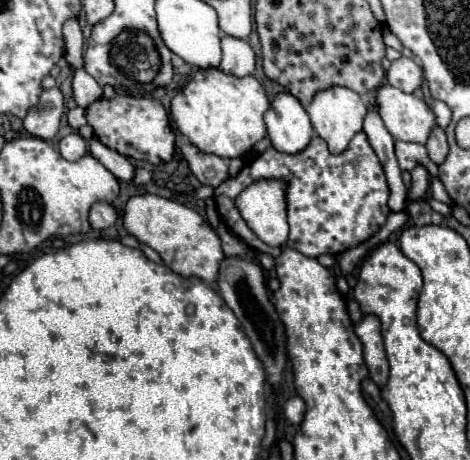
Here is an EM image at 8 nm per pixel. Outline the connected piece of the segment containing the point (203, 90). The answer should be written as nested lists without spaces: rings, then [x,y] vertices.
[[[218,68],[198,70],[194,78],[172,98],[170,116],[176,128],[202,152],[220,158],[236,158],[246,154],[258,140],[266,136],[264,112],[270,102],[264,88],[254,76],[236,78]]]

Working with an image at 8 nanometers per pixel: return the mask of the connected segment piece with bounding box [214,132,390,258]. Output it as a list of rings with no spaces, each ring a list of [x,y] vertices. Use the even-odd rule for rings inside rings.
[[[358,132],[348,148],[340,154],[330,154],[328,146],[320,136],[314,136],[312,142],[298,154],[284,154],[274,148],[264,150],[252,162],[244,164],[244,168],[224,180],[214,190],[216,210],[222,216],[224,224],[238,234],[250,248],[258,252],[266,252],[270,256],[278,256],[280,248],[272,248],[264,244],[244,222],[236,208],[236,196],[250,184],[260,180],[284,180],[288,184],[288,248],[296,248],[300,254],[316,258],[320,254],[342,254],[350,248],[356,248],[364,240],[368,240],[390,214],[388,196],[390,188],[380,166],[380,160],[364,132]]]

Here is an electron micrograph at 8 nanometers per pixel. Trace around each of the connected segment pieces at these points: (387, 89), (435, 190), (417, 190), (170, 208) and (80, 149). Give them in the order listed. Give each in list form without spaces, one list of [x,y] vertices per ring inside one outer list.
[[[382,86],[378,90],[376,106],[394,140],[426,144],[430,132],[436,128],[436,116],[428,104],[394,86]]]
[[[432,178],[430,181],[432,197],[436,200],[452,205],[452,200],[448,196],[445,187],[439,178]]]
[[[416,166],[412,170],[412,184],[408,188],[408,194],[406,194],[406,200],[418,200],[426,194],[426,188],[428,188],[428,172],[422,168],[422,166]]]
[[[138,194],[126,202],[122,224],[128,234],[154,248],[162,256],[166,266],[172,266],[176,254],[182,252],[182,276],[196,276],[206,282],[216,280],[220,262],[224,260],[222,242],[220,236],[210,228],[210,224],[192,208],[156,194]]]
[[[76,132],[70,134],[70,136],[66,136],[66,138],[62,138],[60,144],[58,144],[58,148],[60,148],[60,154],[62,154],[66,160],[70,160],[70,162],[80,160],[80,158],[88,152],[84,138],[82,138],[80,134],[76,134]]]

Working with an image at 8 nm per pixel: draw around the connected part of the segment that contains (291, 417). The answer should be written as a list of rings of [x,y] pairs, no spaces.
[[[292,396],[284,402],[282,410],[284,410],[284,416],[288,422],[300,424],[304,418],[304,400],[300,400],[300,396]]]

